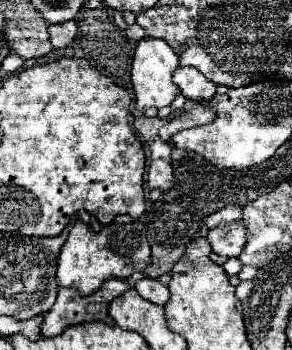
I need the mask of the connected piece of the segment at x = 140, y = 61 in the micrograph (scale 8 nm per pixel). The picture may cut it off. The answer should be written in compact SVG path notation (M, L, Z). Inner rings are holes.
M144 37L138 41L134 61L132 61L132 87L136 93L136 107L140 111L148 107L166 107L170 105L176 95L180 93L178 87L172 83L172 73L178 69L178 55L172 51L172 47L164 39Z

